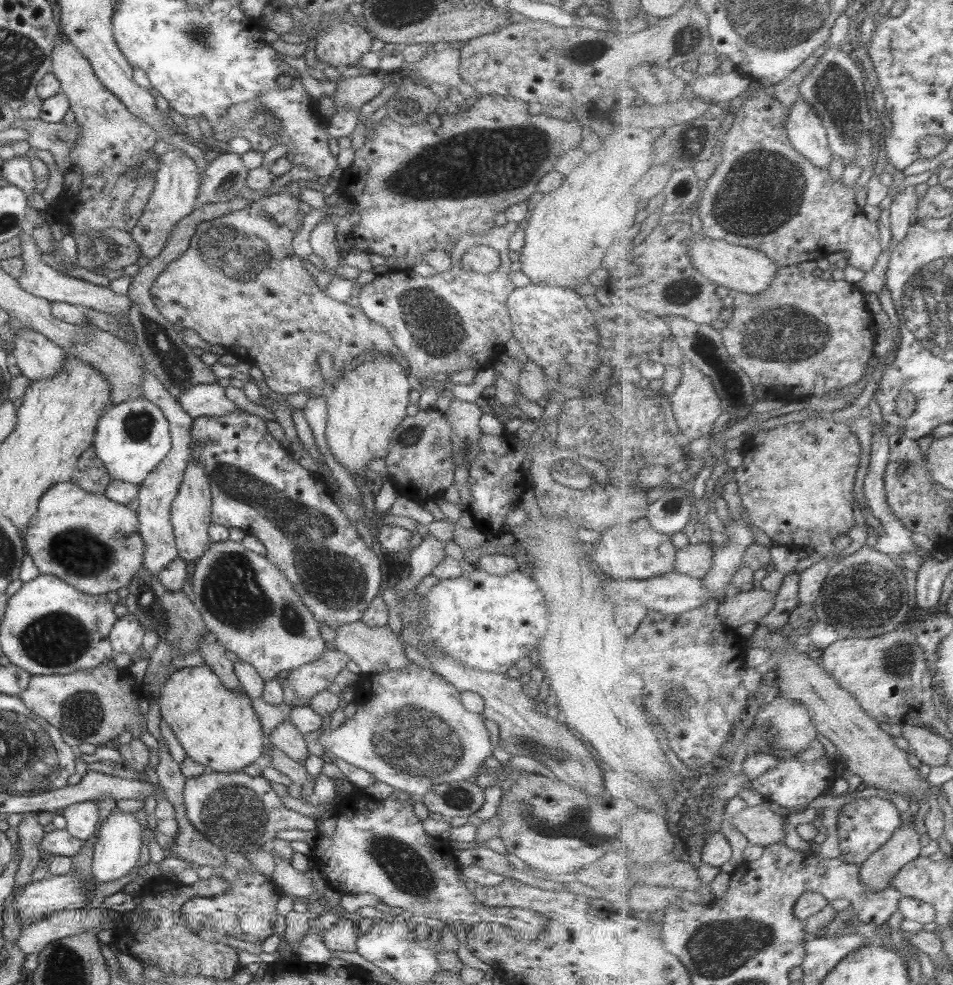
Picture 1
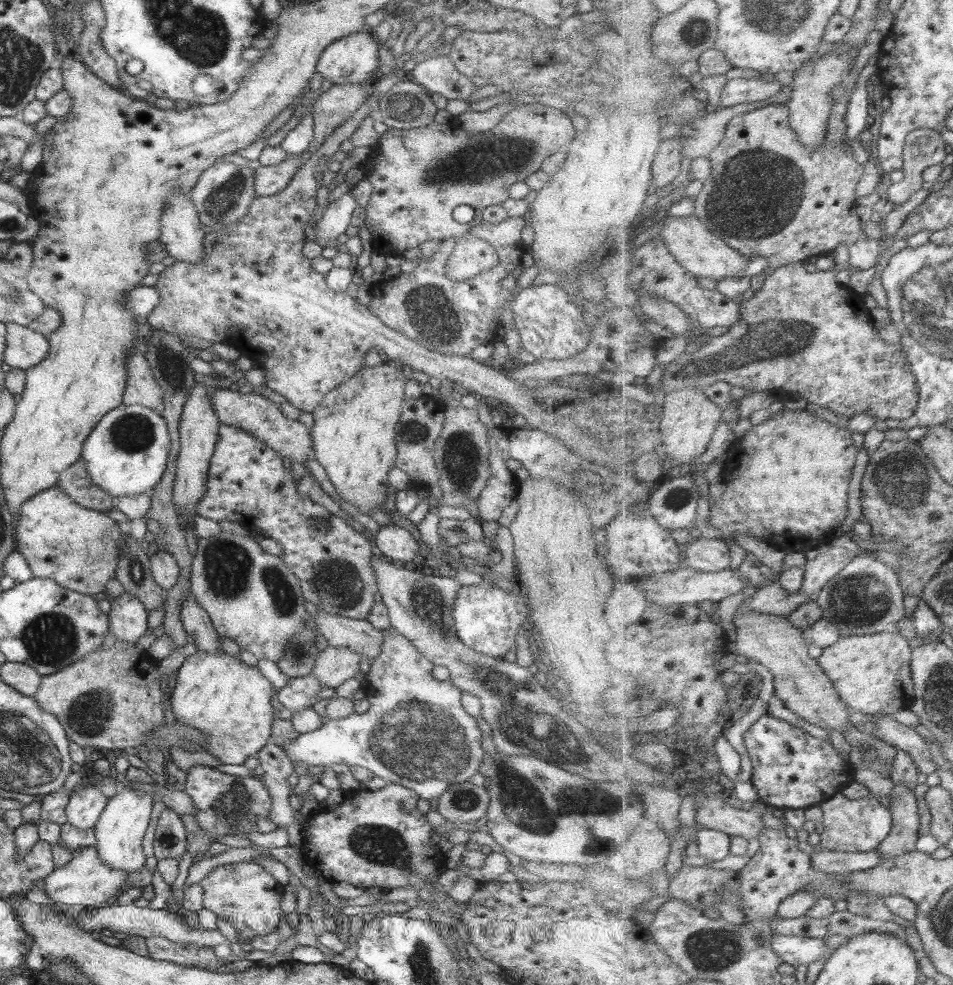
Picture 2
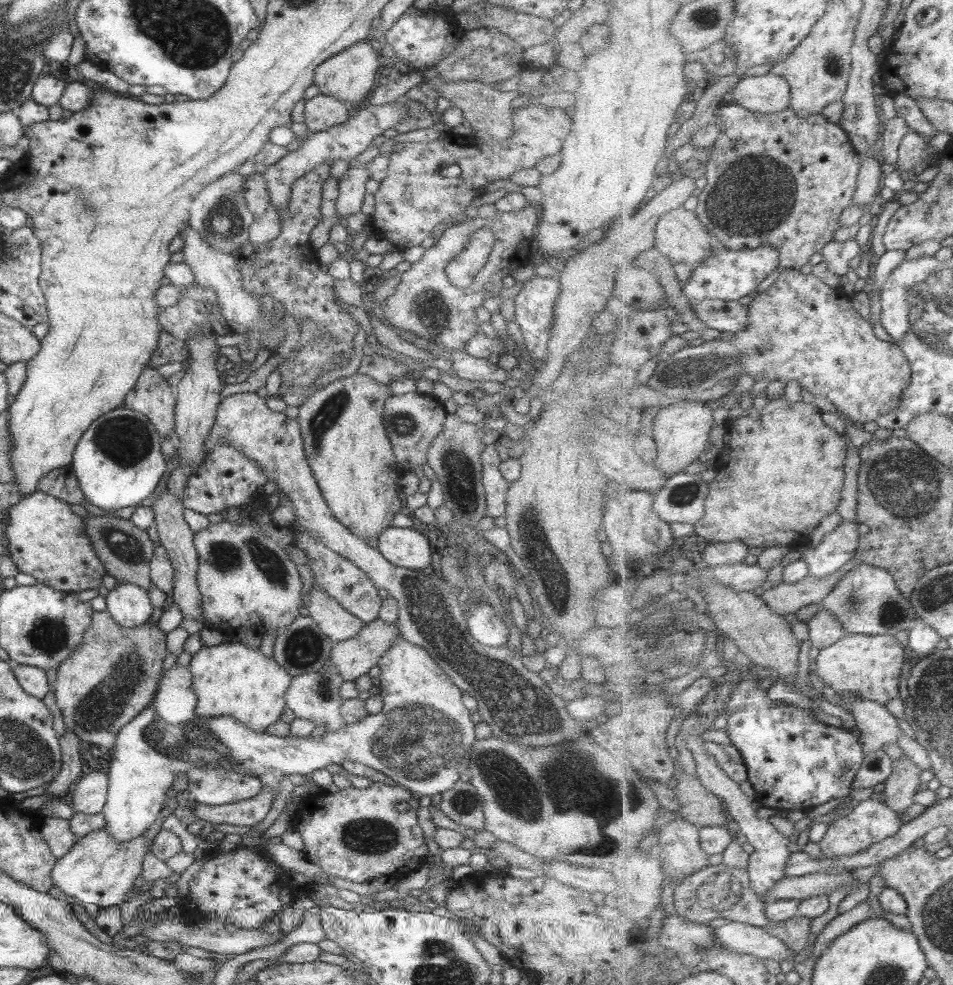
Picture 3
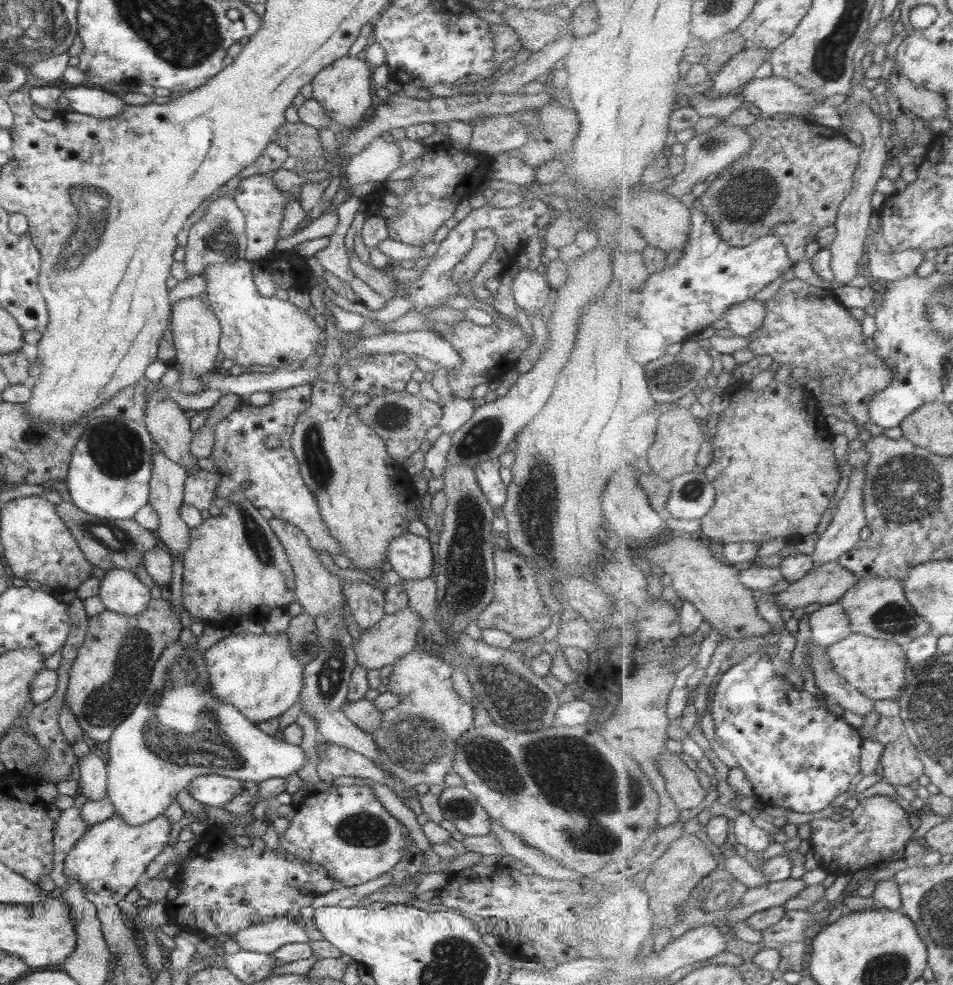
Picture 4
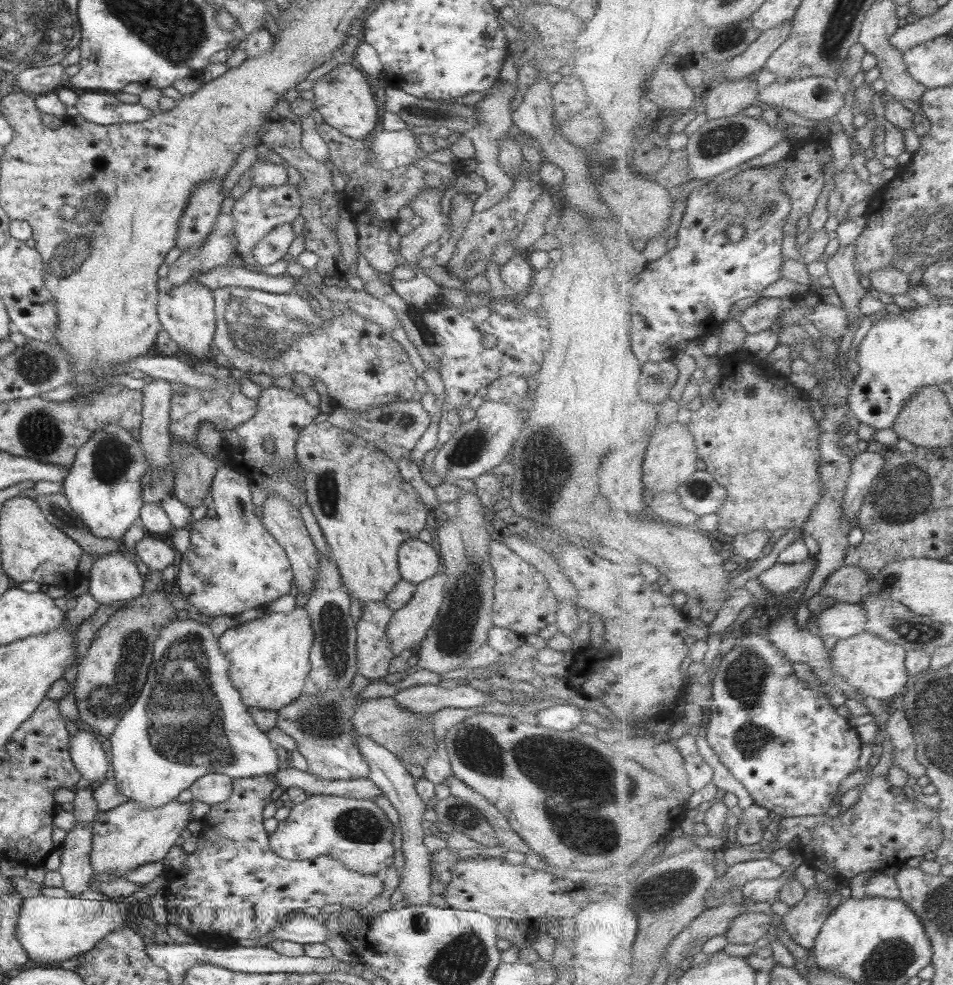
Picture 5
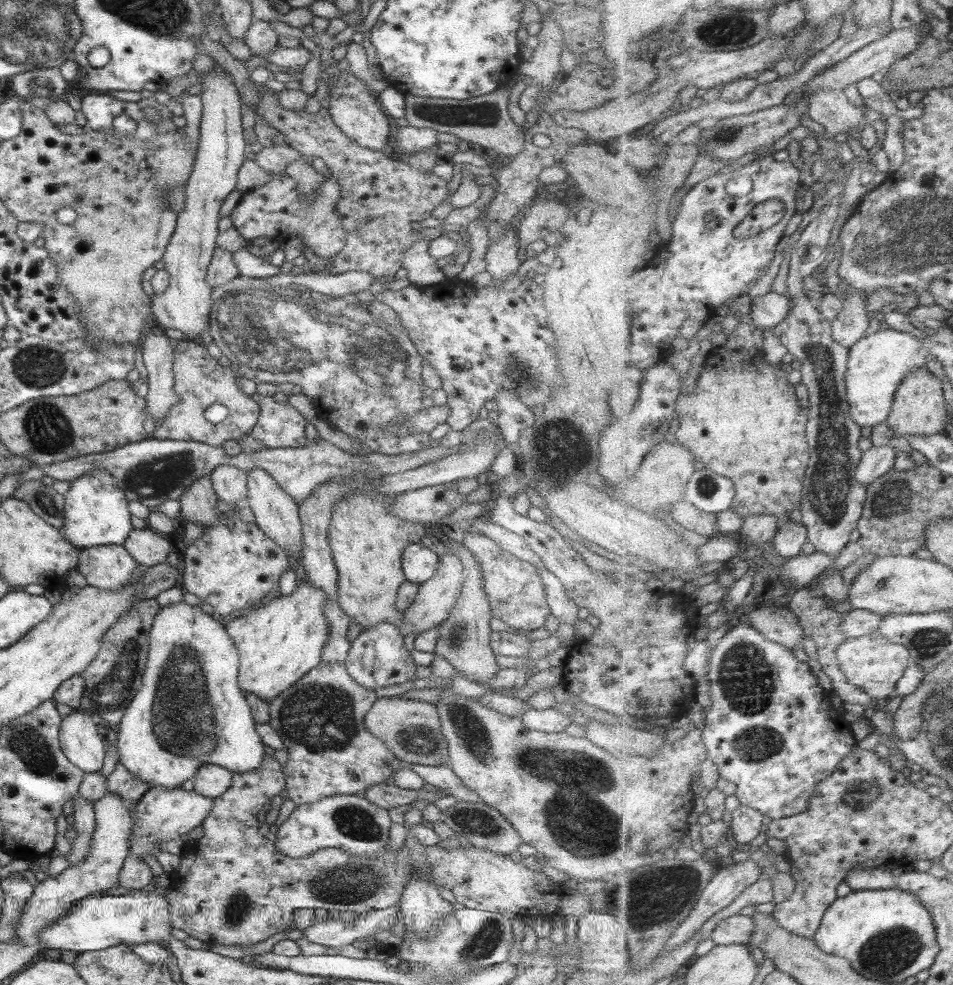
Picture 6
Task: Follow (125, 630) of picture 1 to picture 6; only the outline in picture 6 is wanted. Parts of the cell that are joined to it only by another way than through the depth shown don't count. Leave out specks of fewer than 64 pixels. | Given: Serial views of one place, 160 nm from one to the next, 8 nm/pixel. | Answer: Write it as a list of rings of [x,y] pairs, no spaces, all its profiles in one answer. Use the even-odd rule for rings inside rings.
[[[110,544],[81,549],[75,568],[88,587],[115,592],[136,580],[137,566],[122,544]]]

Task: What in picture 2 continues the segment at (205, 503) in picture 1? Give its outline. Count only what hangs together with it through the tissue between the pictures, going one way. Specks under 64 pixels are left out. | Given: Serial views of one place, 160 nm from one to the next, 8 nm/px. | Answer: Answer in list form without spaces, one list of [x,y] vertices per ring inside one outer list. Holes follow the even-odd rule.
[[[196,383],[189,389],[182,404],[182,411],[178,424],[179,453],[176,457],[176,470],[172,487],[173,508],[177,516],[177,524],[183,532],[188,526],[193,526],[193,518],[197,518],[195,503],[201,500],[205,494],[205,482],[209,460],[217,442],[218,421],[214,413],[210,394],[216,390],[216,386],[207,386],[203,383]]]

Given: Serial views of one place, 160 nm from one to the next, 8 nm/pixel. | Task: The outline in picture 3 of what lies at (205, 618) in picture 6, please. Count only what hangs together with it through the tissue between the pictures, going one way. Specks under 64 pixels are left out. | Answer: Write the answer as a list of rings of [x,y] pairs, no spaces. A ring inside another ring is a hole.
[[[401,635],[381,655],[376,666],[380,668],[380,675],[375,678],[374,684],[380,687],[382,710],[372,715],[368,714],[363,720],[347,723],[335,733],[325,732],[322,737],[315,739],[310,736],[291,738],[288,735],[279,737],[264,732],[253,732],[239,724],[232,716],[196,716],[196,696],[191,686],[190,670],[187,665],[174,663],[171,668],[161,673],[152,703],[117,732],[111,748],[112,758],[107,762],[105,772],[108,776],[106,799],[100,810],[105,819],[106,833],[121,842],[142,835],[159,816],[166,798],[165,790],[171,788],[176,774],[186,773],[194,767],[205,766],[219,769],[221,772],[244,773],[259,778],[269,769],[284,776],[305,775],[323,769],[328,764],[339,765],[341,761],[350,760],[384,774],[416,797],[445,792],[458,780],[458,774],[467,770],[469,749],[475,742],[474,724],[469,719],[470,712],[463,706],[462,691],[435,664],[427,651],[409,644]]]

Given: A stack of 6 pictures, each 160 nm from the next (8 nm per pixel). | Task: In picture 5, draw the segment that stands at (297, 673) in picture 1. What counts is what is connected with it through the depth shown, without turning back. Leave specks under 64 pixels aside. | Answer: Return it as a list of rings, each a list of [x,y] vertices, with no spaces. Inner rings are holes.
[[[436,574],[422,580],[416,585],[411,599],[399,610],[393,611],[387,623],[386,637],[389,651],[394,656],[401,650],[414,650],[426,637],[443,599],[444,579],[442,574]]]

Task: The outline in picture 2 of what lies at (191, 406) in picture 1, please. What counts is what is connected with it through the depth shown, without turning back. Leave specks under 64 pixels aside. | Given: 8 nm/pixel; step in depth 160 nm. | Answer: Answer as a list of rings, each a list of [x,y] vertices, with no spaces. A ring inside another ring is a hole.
[[[216,387],[216,390],[210,394],[210,401],[220,424],[229,424],[235,428],[244,429],[253,438],[260,440],[263,445],[275,450],[282,460],[293,460],[303,465],[307,457],[313,453],[308,428],[299,423],[297,419],[293,420],[281,414],[277,404],[256,392],[241,394]]]

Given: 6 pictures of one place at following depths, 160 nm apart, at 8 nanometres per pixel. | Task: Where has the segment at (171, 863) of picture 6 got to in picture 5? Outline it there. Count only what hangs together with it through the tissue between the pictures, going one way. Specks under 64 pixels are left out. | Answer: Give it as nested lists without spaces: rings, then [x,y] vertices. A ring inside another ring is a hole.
[[[175,798],[157,808],[142,809],[138,802],[126,800],[114,809],[99,813],[92,820],[91,881],[101,873],[123,877],[137,866],[161,862],[180,836],[179,832],[189,824],[191,805]]]

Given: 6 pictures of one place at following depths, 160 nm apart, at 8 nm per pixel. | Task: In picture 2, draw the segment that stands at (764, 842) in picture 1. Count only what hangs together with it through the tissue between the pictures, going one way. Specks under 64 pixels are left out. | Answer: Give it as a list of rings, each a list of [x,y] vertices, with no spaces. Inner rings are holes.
[[[707,796],[697,801],[695,808],[700,826],[750,839],[758,838],[761,830],[766,827],[761,814],[769,807],[764,802],[757,801],[755,806],[747,811],[740,809],[738,805],[733,808],[721,798]]]

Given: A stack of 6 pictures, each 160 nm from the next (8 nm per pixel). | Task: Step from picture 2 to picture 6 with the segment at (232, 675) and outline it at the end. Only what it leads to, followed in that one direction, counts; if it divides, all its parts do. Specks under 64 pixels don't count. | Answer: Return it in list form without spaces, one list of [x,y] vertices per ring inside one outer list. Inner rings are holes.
[[[307,580],[296,582],[289,596],[253,609],[225,624],[238,650],[237,686],[245,693],[269,702],[279,691],[289,688],[308,670],[320,664],[321,653],[330,633],[324,615],[325,594]]]

